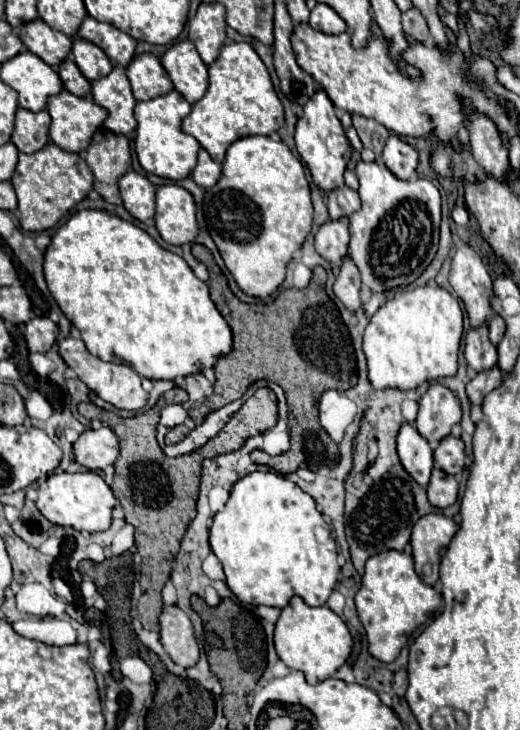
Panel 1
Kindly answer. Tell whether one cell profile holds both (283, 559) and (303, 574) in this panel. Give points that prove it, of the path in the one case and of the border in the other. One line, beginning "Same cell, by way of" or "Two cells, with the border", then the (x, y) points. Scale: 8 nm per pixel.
Same cell, by way of (293, 564)

